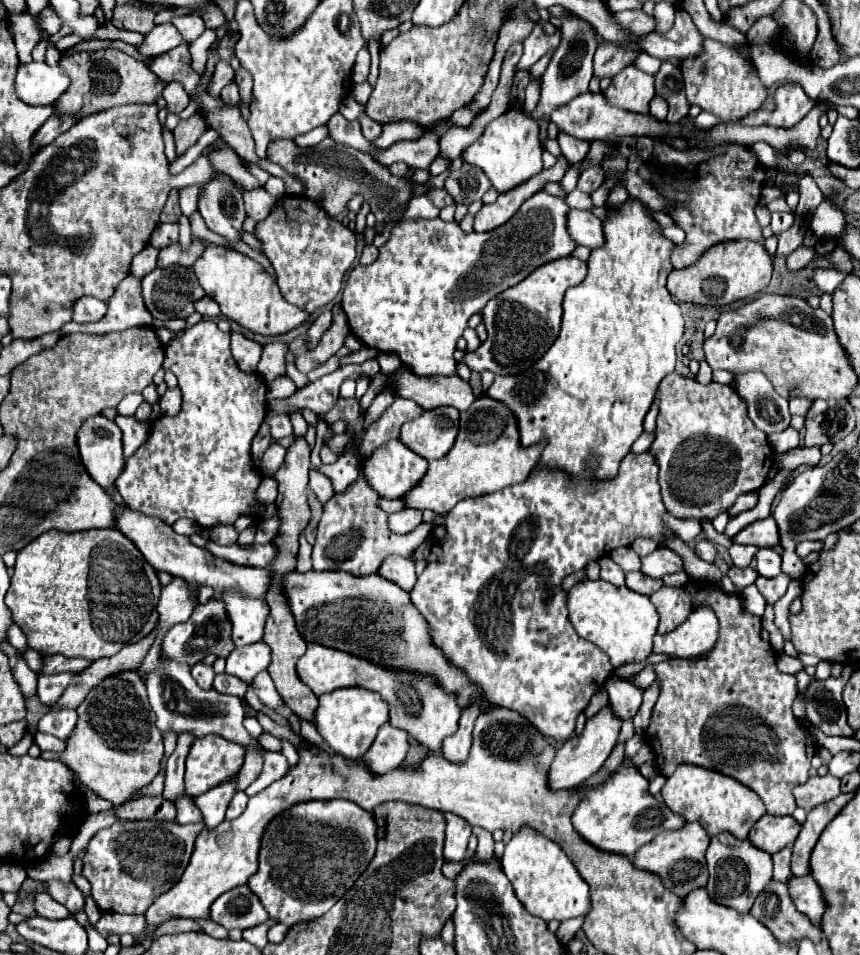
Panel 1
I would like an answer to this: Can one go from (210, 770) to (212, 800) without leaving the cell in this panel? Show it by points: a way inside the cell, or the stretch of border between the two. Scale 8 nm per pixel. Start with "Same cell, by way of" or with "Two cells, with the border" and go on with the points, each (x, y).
Two cells, with the border (193, 798), (237, 776)

